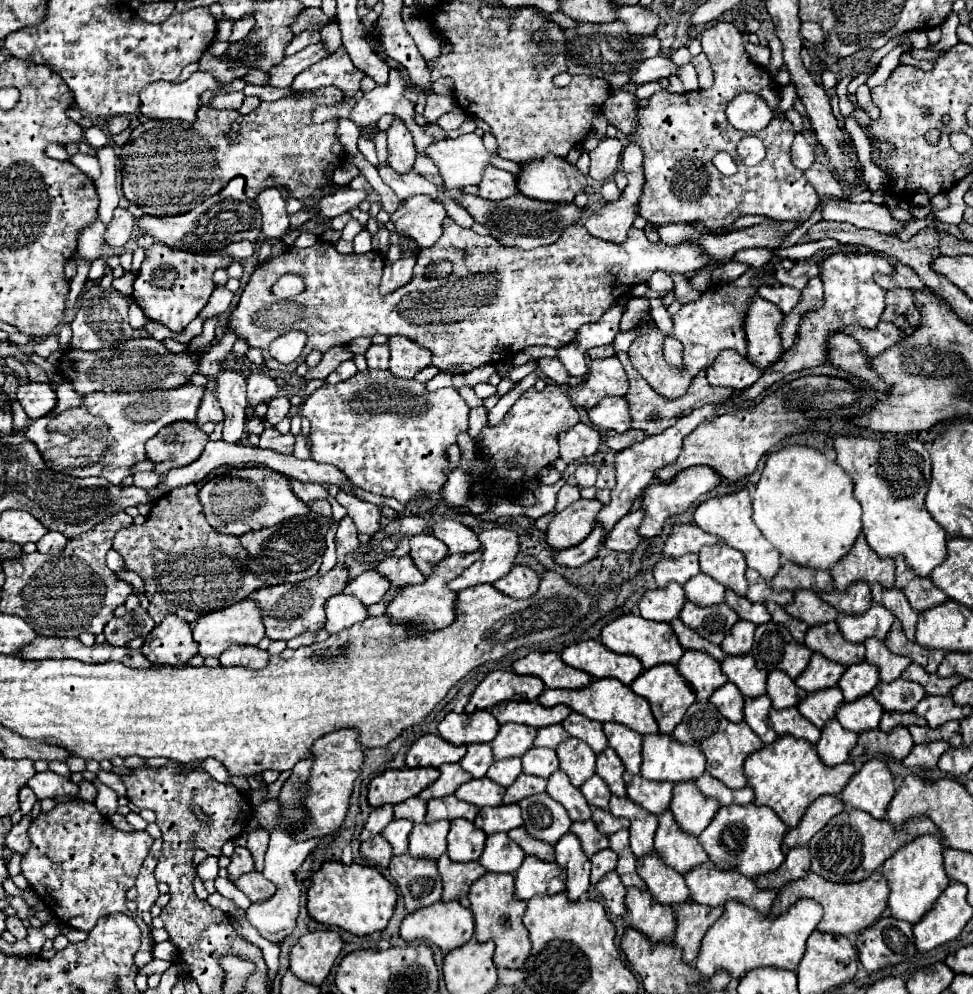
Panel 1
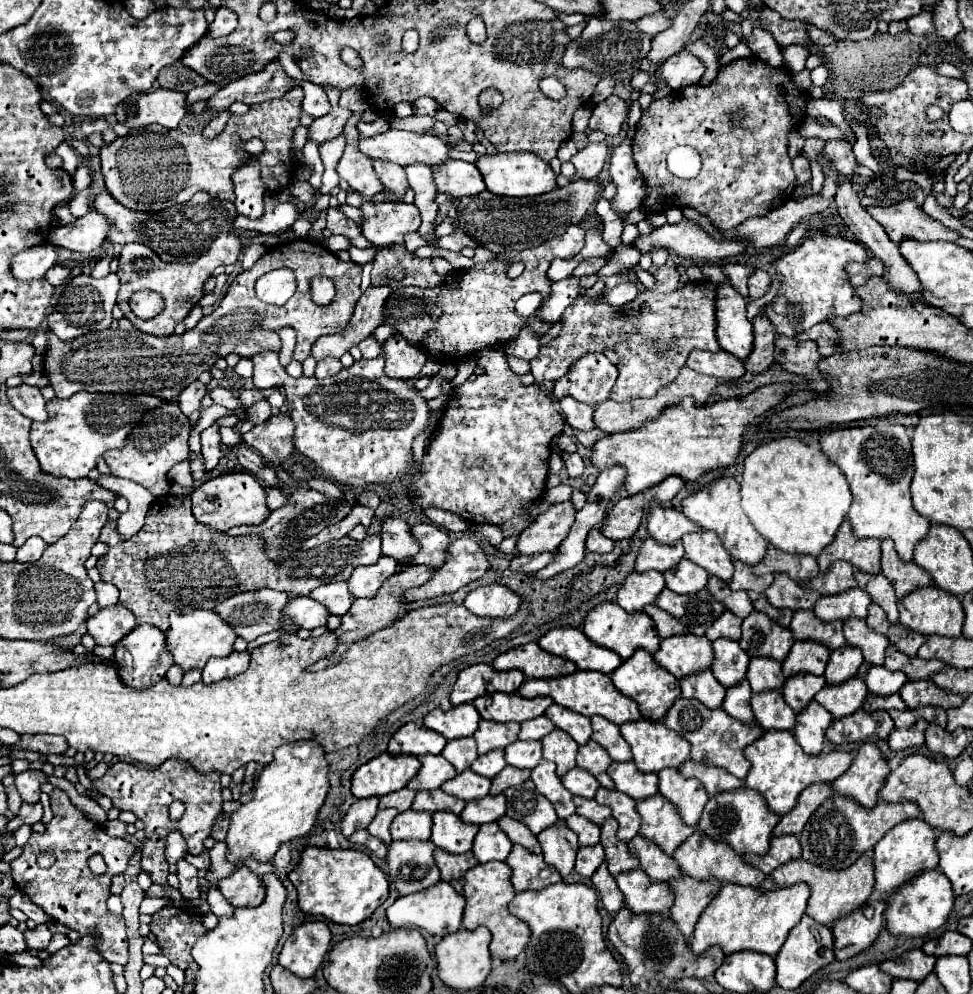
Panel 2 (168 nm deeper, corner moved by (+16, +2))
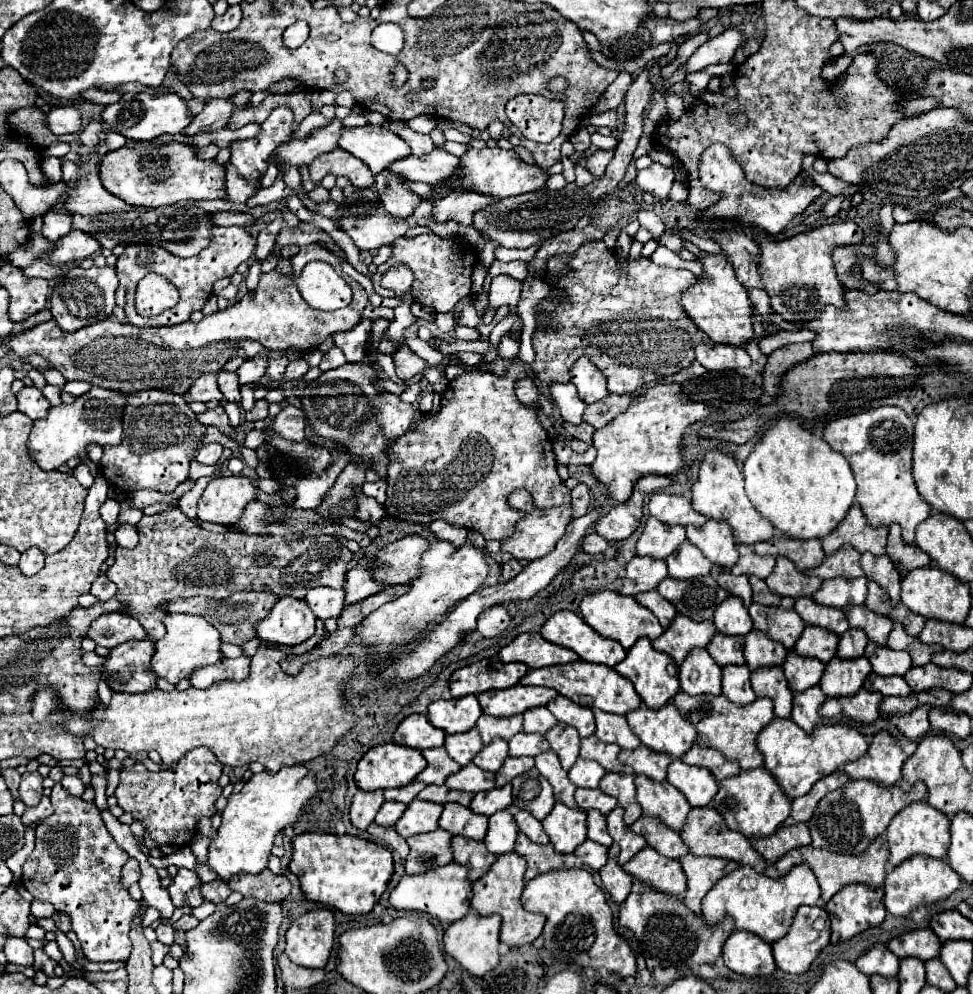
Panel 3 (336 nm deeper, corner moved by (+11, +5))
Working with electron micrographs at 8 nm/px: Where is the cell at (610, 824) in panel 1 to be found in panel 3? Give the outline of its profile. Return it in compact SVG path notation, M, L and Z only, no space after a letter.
M577 789L575 791L575 801L581 809L599 809L603 815L613 811L617 807L617 799L605 795L601 789Z

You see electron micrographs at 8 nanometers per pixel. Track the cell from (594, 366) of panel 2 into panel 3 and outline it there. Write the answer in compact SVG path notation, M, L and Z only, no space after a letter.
M579 357L569 375L585 403L597 403L607 395L607 377L593 365L591 357Z

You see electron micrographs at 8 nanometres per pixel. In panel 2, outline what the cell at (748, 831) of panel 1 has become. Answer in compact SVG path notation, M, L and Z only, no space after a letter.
M742 786L738 790L712 796L704 806L698 828L704 830L708 836L730 844L738 854L748 854L748 852L766 854L766 850L770 846L772 830L778 824L778 820L780 820L780 816L768 808L762 794Z

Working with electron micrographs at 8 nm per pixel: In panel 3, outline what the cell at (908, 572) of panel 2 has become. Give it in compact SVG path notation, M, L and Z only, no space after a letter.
M891 525L889 527L889 539L887 539L887 555L893 559L893 563L899 563L905 571L921 569L931 565L931 557L921 551L917 545L907 545L901 539L901 527Z

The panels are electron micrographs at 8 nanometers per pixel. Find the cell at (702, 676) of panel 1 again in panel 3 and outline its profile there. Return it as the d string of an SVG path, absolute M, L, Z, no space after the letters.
M677 615L671 627L653 641L653 647L673 657L673 661L679 665L685 661L689 651L705 649L715 633L717 631L713 623L697 623L693 619L687 619L685 615Z

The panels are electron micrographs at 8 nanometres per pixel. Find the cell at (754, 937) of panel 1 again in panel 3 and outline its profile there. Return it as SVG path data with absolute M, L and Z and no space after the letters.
M807 865L793 867L781 879L769 879L767 875L755 873L751 867L739 867L733 873L725 875L721 883L717 883L703 899L703 919L707 925L717 927L725 917L733 917L735 927L739 931L749 931L765 939L767 943L775 943L787 935L793 915L801 905L817 905L821 901L819 883L813 871Z

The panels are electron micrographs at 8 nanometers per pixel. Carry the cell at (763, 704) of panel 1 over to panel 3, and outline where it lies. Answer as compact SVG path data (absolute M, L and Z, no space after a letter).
M747 665L723 667L723 695L737 705L749 705L757 699L751 689L751 671Z

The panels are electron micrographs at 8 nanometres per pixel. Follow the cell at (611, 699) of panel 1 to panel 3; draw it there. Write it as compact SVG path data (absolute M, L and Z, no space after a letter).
M575 661L569 665L551 665L551 667L543 667L543 669L531 669L519 683L521 685L551 687L581 707L601 709L601 711L617 713L617 715L627 715L629 711L635 711L641 707L641 697L633 689L631 681L627 681L623 675L619 675L611 667L587 663L587 661Z

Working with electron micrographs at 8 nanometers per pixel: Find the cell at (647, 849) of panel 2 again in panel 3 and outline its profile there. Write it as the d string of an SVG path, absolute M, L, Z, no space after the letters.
M639 817L631 827L631 831L635 831L637 835L645 837L647 845L653 847L659 855L669 857L669 859L681 859L683 855L689 853L689 849L685 847L685 843L681 843L679 833L675 833L669 827L663 827L663 823L659 819L647 819L647 817Z

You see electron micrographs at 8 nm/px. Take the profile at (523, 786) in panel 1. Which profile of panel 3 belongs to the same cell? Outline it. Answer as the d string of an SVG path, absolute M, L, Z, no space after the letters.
M507 757L503 767L497 771L497 787L509 783L513 777L529 771L535 765L531 757Z

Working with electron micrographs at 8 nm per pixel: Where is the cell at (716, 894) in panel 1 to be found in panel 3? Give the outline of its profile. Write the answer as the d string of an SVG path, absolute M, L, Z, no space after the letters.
M695 807L695 809L691 809L691 813L687 815L687 823L685 823L685 827L681 829L681 839L683 839L683 843L689 847L689 851L691 851L693 855L721 857L721 859L727 859L727 861L735 861L735 863L739 863L739 865L749 865L749 867L755 869L757 873L763 873L765 867L767 867L765 859L761 859L761 855L759 855L755 849L751 849L749 839L745 839L745 837L743 837L741 833L737 833L737 831L731 831L731 829L725 825L723 817L717 815L717 811L711 809L711 807L701 807L701 809Z

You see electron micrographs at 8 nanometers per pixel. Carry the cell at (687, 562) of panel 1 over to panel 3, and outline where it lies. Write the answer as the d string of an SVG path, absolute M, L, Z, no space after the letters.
M649 517L645 529L637 541L637 555L667 559L677 551L677 547L685 541L685 527L681 525L665 525L655 517Z

